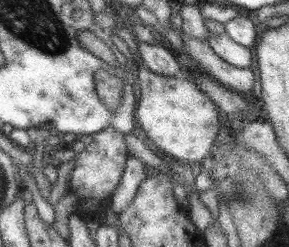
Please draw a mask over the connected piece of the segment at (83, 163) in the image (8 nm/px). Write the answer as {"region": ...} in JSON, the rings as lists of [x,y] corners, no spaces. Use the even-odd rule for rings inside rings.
{"region":[[[112,126],[92,134],[92,141],[83,150],[74,155],[75,165],[71,171],[70,192],[76,193],[77,200],[73,213],[85,223],[94,215],[102,214],[110,205],[110,196],[114,193],[123,174],[125,159],[128,156],[123,134]]]}

